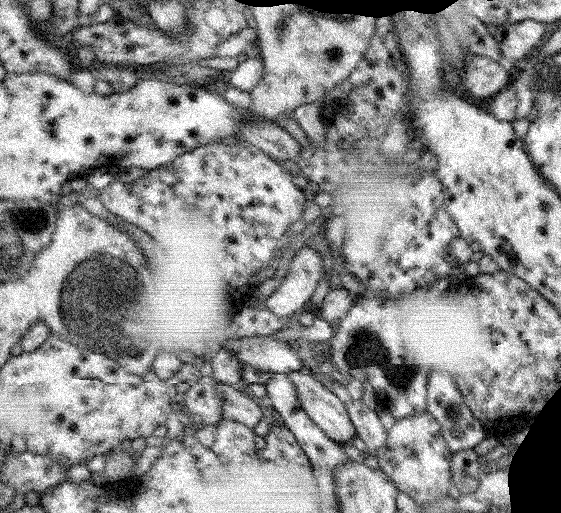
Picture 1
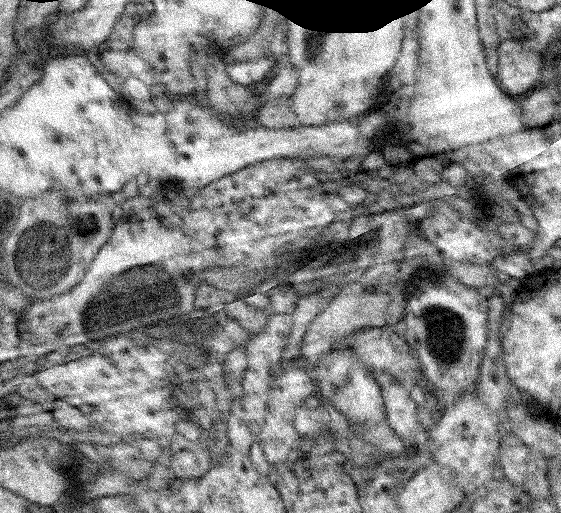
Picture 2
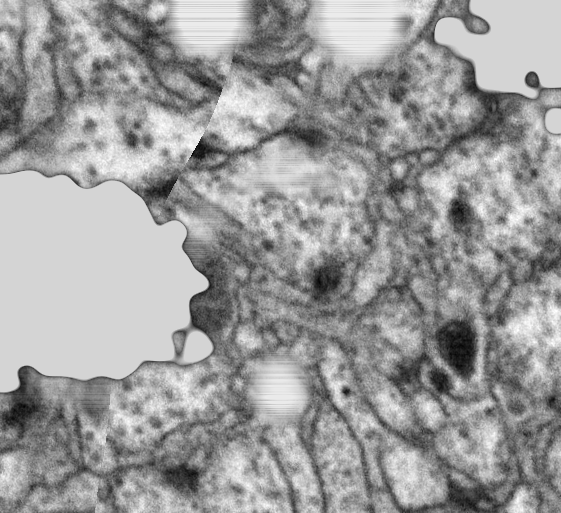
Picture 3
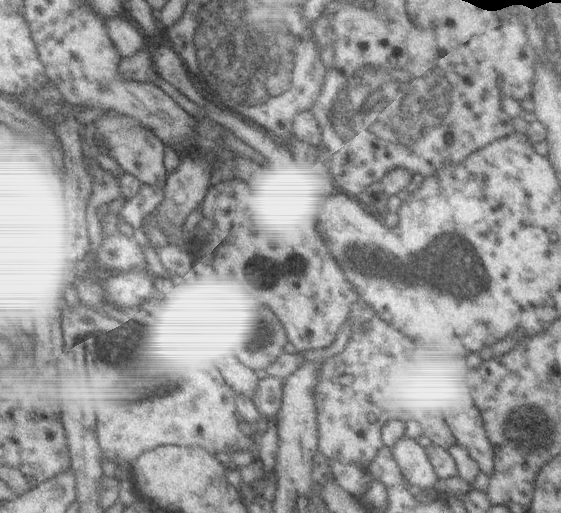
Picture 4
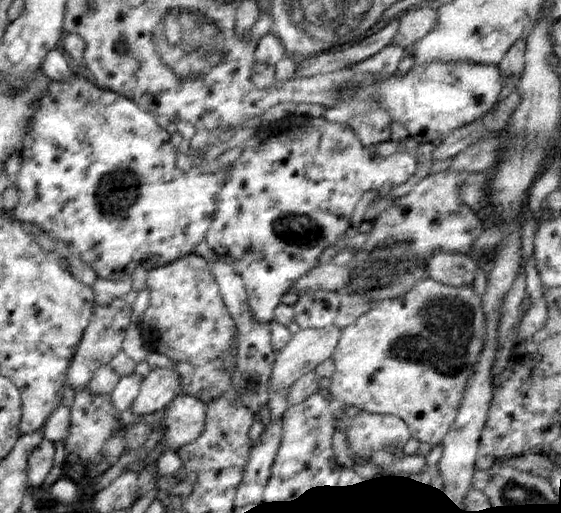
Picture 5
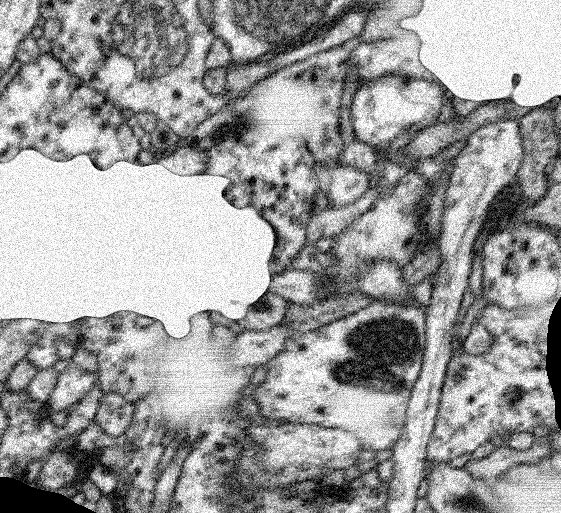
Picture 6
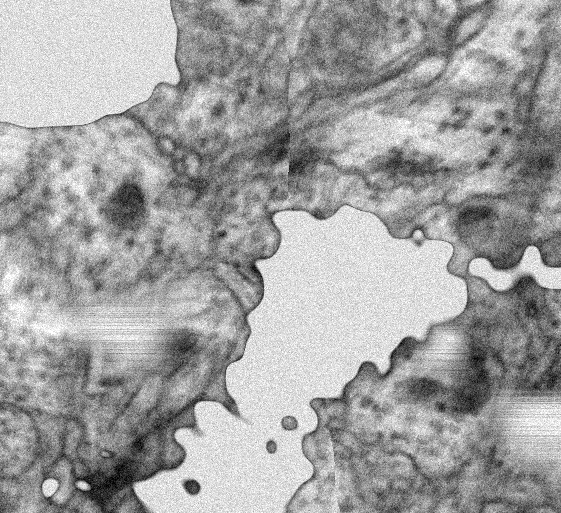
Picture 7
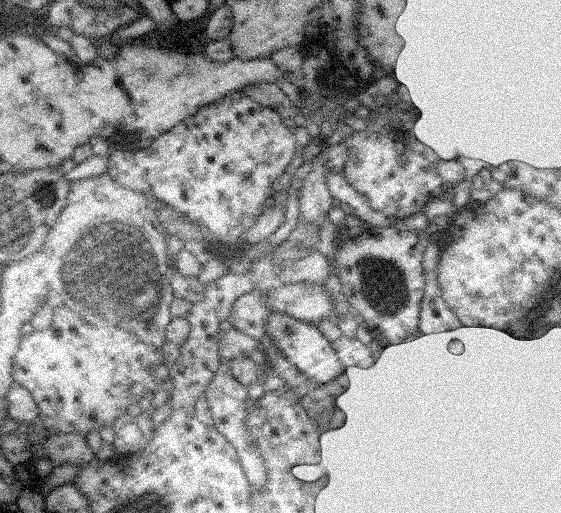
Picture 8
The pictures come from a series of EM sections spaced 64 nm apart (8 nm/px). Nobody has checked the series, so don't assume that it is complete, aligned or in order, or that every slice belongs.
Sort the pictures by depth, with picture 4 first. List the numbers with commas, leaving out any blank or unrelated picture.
4, 6, 5, 7, 3, 1, 8, 2

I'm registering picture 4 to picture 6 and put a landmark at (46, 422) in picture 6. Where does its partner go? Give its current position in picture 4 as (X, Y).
(431, 497)

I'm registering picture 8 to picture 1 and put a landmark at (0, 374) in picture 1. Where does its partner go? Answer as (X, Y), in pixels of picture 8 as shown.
(20, 351)

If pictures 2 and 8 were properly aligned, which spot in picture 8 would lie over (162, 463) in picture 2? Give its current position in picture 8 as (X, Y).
(108, 442)

